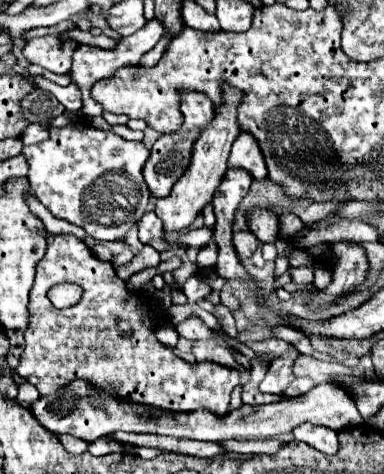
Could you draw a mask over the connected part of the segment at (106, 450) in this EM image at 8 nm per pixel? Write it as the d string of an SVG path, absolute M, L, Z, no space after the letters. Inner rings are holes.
M98 438L96 442L92 442L88 446L88 452L94 456L104 456L104 454L112 454L112 452L122 452L120 442L112 440L112 438Z

